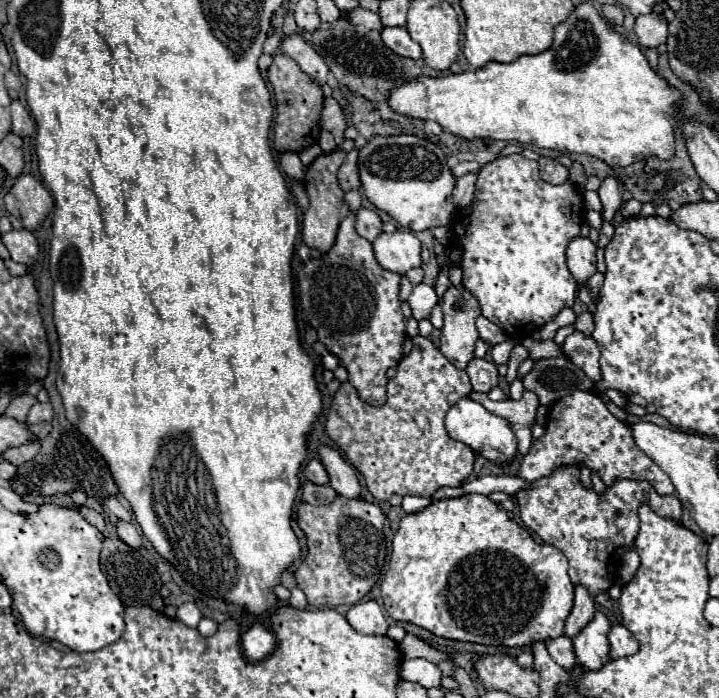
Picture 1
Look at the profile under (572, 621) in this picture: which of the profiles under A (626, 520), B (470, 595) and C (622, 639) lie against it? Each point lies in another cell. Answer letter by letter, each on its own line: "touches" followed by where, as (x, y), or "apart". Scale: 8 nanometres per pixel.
A: touches (585, 588)
B: touches (568, 615)
C: apart

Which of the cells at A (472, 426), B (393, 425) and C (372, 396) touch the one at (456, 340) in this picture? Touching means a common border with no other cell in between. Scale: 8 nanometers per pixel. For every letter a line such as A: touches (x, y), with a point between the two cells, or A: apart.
A: apart
B: touches (449, 360)
C: apart

